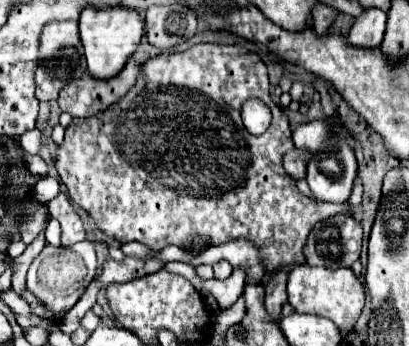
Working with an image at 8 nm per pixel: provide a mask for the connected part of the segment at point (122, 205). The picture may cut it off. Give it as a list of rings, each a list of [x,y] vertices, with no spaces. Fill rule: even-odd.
[[[206,43],[206,45],[194,45],[194,47],[190,47],[184,53],[162,53],[158,57],[148,59],[146,63],[142,63],[140,65],[140,75],[136,79],[136,85],[130,87],[130,91],[120,101],[116,101],[114,105],[110,105],[106,111],[102,111],[102,115],[94,115],[94,117],[86,117],[86,119],[74,119],[66,127],[64,141],[62,141],[62,145],[56,147],[54,163],[56,163],[56,171],[58,171],[60,179],[62,179],[62,183],[68,189],[70,199],[78,207],[82,207],[84,211],[88,211],[88,215],[96,221],[96,225],[98,225],[100,231],[104,231],[106,235],[118,239],[120,243],[138,241],[138,243],[146,245],[148,249],[158,251],[158,249],[164,249],[168,245],[188,247],[190,241],[196,235],[208,237],[212,241],[212,245],[222,245],[222,243],[246,237],[246,239],[250,239],[250,241],[254,241],[258,245],[260,255],[262,255],[262,263],[266,265],[266,273],[274,273],[276,269],[284,269],[288,265],[302,265],[302,263],[306,263],[302,249],[304,249],[308,233],[312,231],[312,227],[318,221],[328,219],[328,217],[332,217],[336,213],[342,213],[342,211],[350,213],[350,207],[346,203],[344,205],[334,205],[334,203],[314,201],[314,199],[302,195],[296,189],[296,183],[282,169],[282,155],[294,147],[290,135],[292,135],[292,131],[290,131],[286,113],[282,113],[282,109],[270,97],[270,91],[268,91],[268,71],[266,71],[264,61],[256,53],[248,51],[242,45],[212,45],[212,43]],[[250,97],[262,99],[264,103],[268,103],[268,107],[272,111],[272,125],[268,127],[268,131],[264,135],[258,135],[258,137],[250,135],[246,131],[246,127],[242,125],[242,119],[240,119],[240,107]]]

